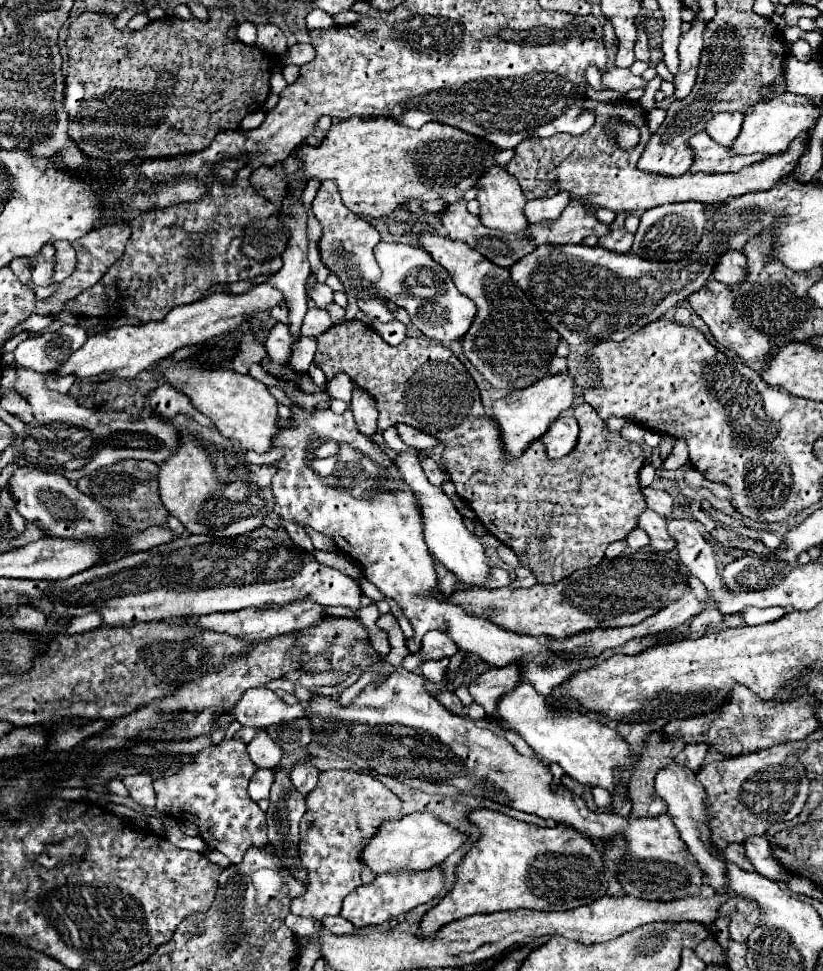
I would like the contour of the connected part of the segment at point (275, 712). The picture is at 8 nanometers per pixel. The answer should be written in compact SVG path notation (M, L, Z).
M255 689L247 691L243 699L237 703L233 717L243 727L269 727L275 723L293 721L295 717L305 715L305 705L285 705L271 689Z

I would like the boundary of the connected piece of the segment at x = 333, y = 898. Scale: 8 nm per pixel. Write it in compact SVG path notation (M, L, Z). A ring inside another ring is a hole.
M352 769L327 770L320 773L317 785L311 795L307 795L307 811L301 819L301 861L309 869L307 893L291 901L291 913L301 917L323 919L325 915L339 915L343 899L361 885L361 863L357 853L363 843L375 835L383 821L395 821L401 817L401 799L397 799L379 779L367 772Z

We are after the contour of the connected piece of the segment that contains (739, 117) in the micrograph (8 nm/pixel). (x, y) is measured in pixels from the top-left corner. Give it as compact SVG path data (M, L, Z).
M733 111L733 113L717 113L707 125L705 125L705 133L715 139L719 145L729 147L731 139L735 139L735 135L739 135L739 127L743 123L743 113Z

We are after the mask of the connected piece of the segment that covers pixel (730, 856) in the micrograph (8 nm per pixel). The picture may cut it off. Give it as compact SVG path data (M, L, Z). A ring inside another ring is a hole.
M733 843L733 845L729 845L721 855L723 855L727 861L731 861L731 863L735 863L735 865L739 865L739 867L749 867L751 863L747 863L743 851L745 851L743 843Z

